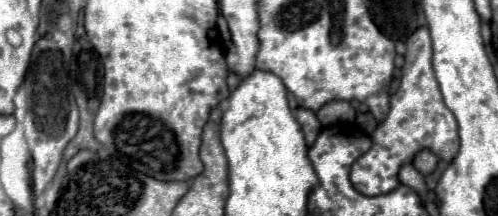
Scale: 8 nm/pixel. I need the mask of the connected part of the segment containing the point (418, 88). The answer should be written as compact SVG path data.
M419 27L407 39L403 77L397 93L389 99L389 113L371 135L371 149L351 165L351 183L359 193L373 197L395 189L399 185L399 169L411 163L413 157L423 149L429 149L433 155L447 163L451 163L459 153L457 121L443 103L443 95L439 91L439 83L431 67L431 55L433 51L429 29Z

